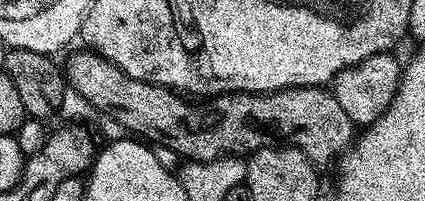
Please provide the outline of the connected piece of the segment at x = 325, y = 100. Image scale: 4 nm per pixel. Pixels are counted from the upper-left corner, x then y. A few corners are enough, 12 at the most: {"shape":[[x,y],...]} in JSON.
{"shape":[[87,48],[62,74],[129,135],[190,162],[354,136],[331,89],[189,100]]}

